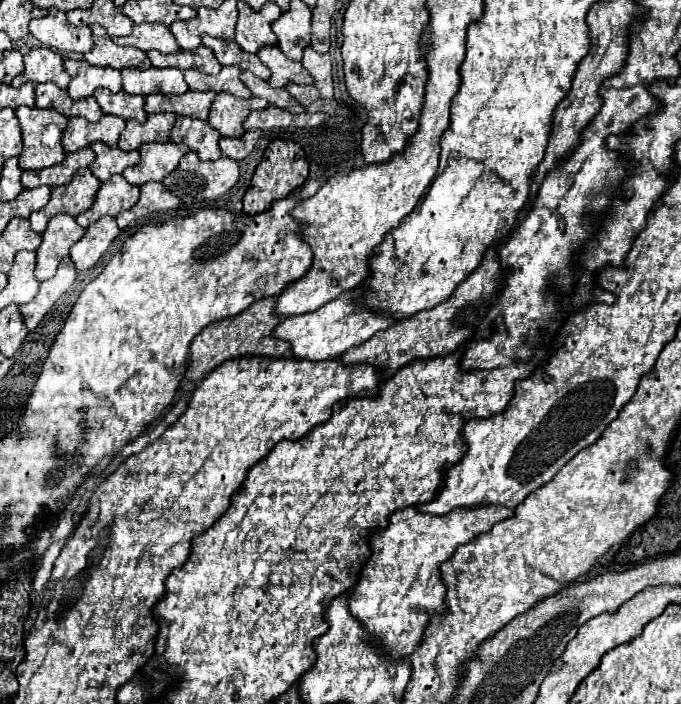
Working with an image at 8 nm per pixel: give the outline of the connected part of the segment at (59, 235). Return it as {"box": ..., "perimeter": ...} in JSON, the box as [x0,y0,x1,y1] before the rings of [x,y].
{"box":[35,214,85,282],"perimeter":[[[57,214],[47,224],[43,232],[43,242],[37,248],[37,268],[35,276],[39,282],[53,278],[59,262],[69,254],[69,248],[81,240],[85,228],[75,222],[69,214]]]}

